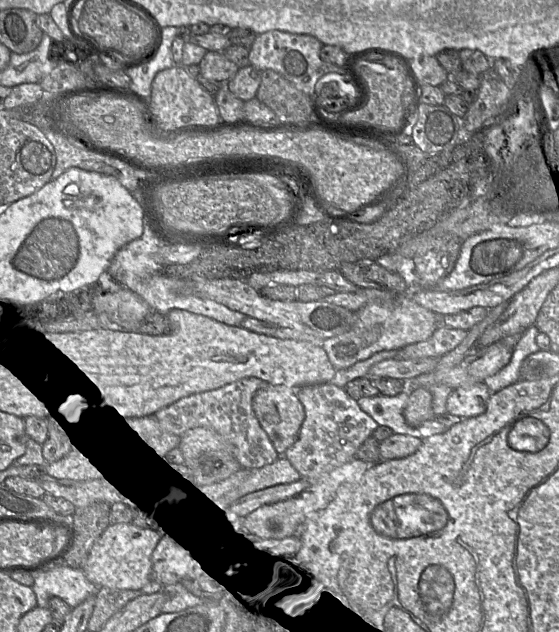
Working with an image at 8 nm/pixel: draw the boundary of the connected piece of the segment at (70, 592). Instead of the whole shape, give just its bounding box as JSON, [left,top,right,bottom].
[31,562,99,608]

